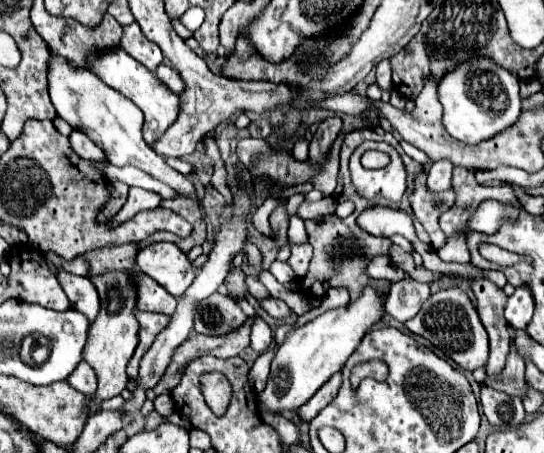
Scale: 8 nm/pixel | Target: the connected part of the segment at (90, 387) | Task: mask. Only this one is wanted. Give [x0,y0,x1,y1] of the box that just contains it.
[66,361,96,395]

